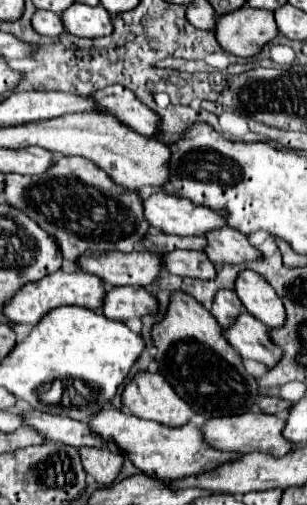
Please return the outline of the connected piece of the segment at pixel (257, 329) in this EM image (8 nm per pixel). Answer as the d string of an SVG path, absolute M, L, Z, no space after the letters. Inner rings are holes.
M243 311L235 325L225 331L225 337L243 359L253 359L267 367L275 367L283 357L283 349L271 341L267 325L251 317L247 311Z

